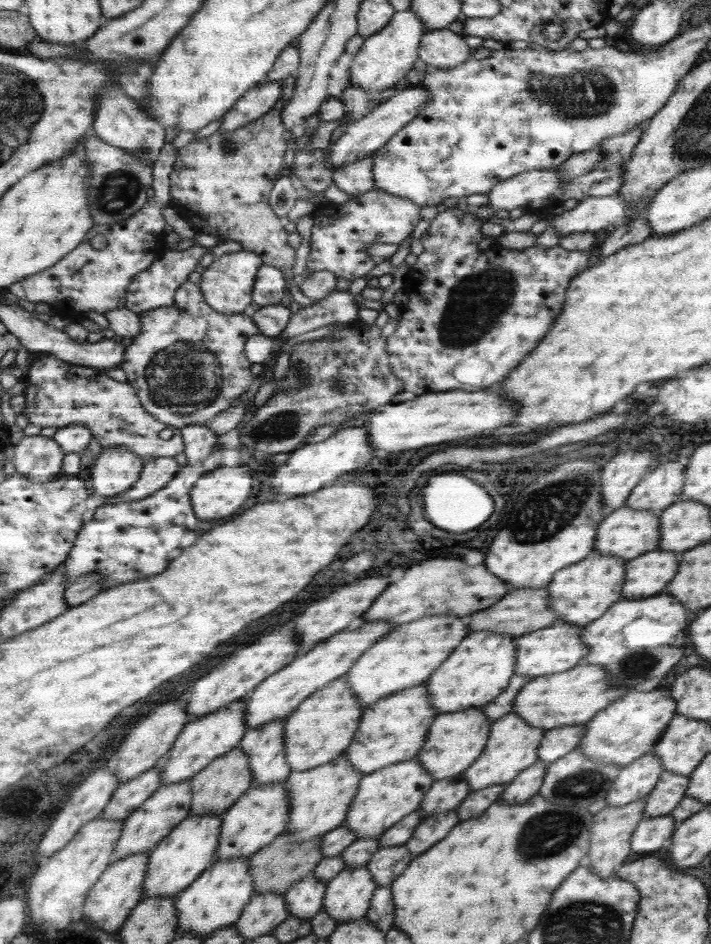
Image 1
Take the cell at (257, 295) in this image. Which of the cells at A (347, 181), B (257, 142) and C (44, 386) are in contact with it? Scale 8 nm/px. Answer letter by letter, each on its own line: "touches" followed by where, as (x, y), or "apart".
A: apart
B: touches (272, 267)
C: apart

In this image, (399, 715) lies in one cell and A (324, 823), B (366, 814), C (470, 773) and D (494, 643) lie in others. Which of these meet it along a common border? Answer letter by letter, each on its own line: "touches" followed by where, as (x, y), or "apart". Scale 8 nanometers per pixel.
A: touches (351, 764)
B: touches (388, 765)
C: apart
D: touches (428, 698)

